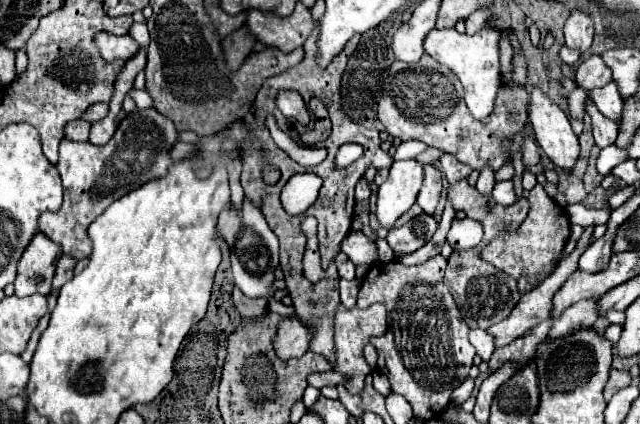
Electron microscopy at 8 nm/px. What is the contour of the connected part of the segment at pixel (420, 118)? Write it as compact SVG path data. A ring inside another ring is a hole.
M423 55L421 61L413 63L413 65L401 63L401 61L395 61L391 65L389 75L383 81L383 93L379 99L377 115L379 115L379 121L383 123L385 131L401 141L417 139L429 147L437 147L437 149L457 157L457 161L469 165L475 171L483 171L485 167L491 167L493 171L497 171L505 165L505 155L501 153L501 137L511 137L513 133L519 133L527 125L527 91L525 89L507 91L503 87L501 93L497 95L495 111L487 117L487 121L485 123L473 121L469 117L469 111L465 109L463 89L461 89L461 83L457 81L457 77L453 77L453 73L449 73L443 65L437 65L429 55Z

